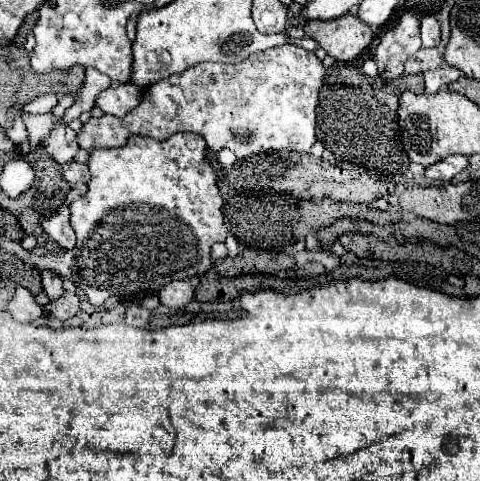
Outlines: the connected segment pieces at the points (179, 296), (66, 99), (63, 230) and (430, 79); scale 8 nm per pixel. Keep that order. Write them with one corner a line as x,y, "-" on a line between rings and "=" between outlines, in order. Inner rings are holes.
188,278
184,282
170,282
158,292
158,298
164,306
174,308
174,310
184,310
186,304
194,300
194,290
196,290
196,280
=
70,94
60,96
60,98
58,98
58,106
54,108
54,112
52,112
52,114
54,114
56,118
60,118
60,116
66,112
66,108
70,108
74,102
76,102
76,96
70,96
=
62,202
58,206
58,212
48,216
48,218
42,218
42,228
50,234
50,238
56,240
58,246
62,248
72,248
76,244
76,236
74,236
74,230
70,226
70,214
68,214
68,206
70,202
=
442,66
442,68
438,68
438,70
428,70
428,72
424,72
426,92
428,92
428,94
434,94
434,92
438,92
440,88
444,88
444,86
456,82
460,76
462,76
462,72
456,70
456,68
452,68
452,66

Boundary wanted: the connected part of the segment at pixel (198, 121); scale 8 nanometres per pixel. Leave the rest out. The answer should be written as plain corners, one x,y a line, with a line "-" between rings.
292,44
274,46
270,50
252,54
238,64
196,64
188,68
188,72
172,74
168,80
148,86
144,90
142,102
124,118
110,114
102,118
90,118
78,134
78,144
80,148
92,152
98,148
120,148
128,142
128,138
140,134
154,140
168,140
177,132
193,132
200,134
206,140
208,148
212,148
214,152
220,152
224,146
228,146
238,159
260,156
264,154
264,150
270,152
272,149
309,152
317,142
316,94
320,94
324,74
326,70
314,56
314,52

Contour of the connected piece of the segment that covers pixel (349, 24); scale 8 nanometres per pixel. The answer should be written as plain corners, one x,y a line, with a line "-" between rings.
344,14
334,20
308,20
304,24
308,38
316,40
336,62
348,62
356,58
370,42
372,30
356,16

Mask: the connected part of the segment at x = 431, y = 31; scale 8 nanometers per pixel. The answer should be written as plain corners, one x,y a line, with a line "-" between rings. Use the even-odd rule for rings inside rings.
432,14
420,16
420,32
422,32
422,46
432,48
440,42
440,24

